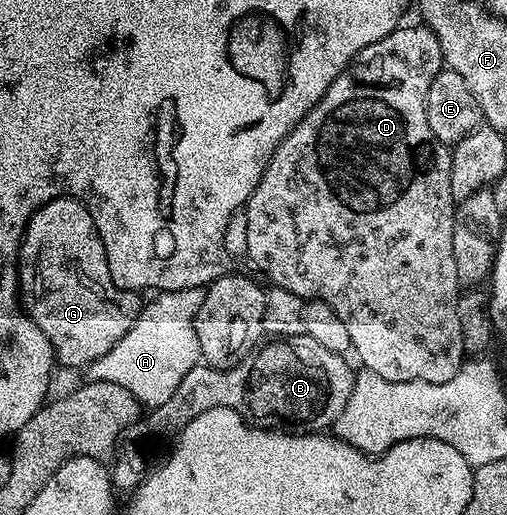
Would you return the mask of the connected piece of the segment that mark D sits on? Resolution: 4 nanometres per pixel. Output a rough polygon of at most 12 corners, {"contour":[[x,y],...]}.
{"contour":[[428,26],[367,44],[281,141],[245,254],[364,369],[443,384],[451,150]]}

